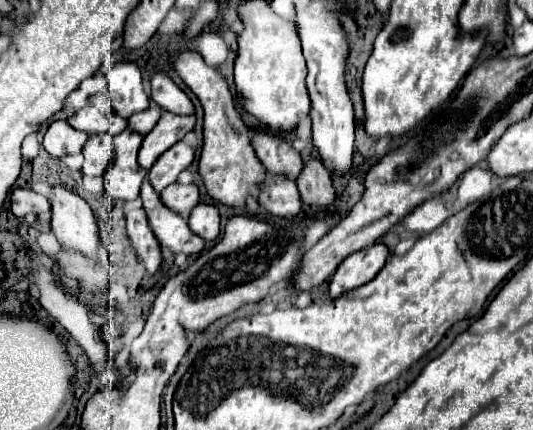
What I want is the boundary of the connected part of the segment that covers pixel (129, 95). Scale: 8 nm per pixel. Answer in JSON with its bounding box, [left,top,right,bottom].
[106,61,150,119]

